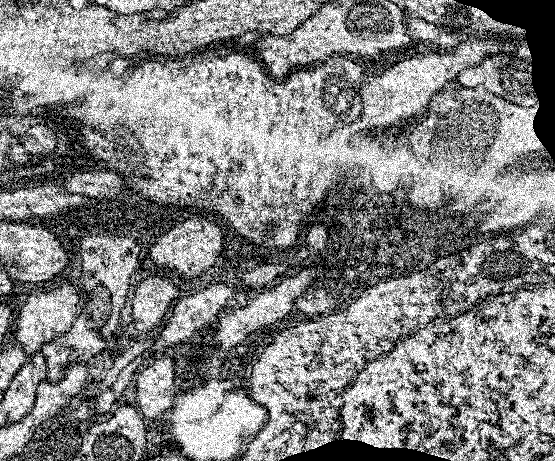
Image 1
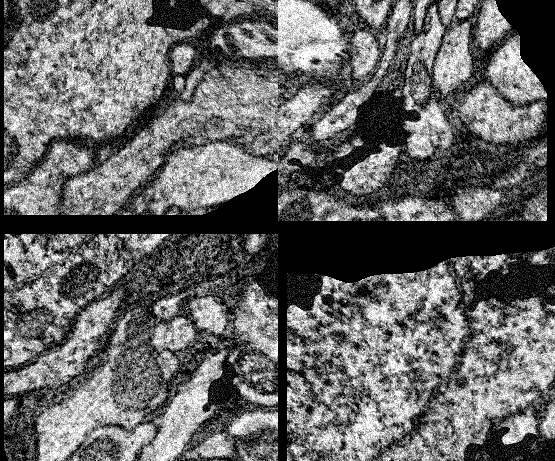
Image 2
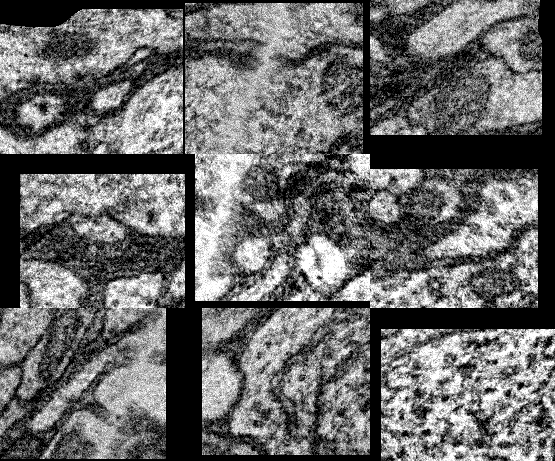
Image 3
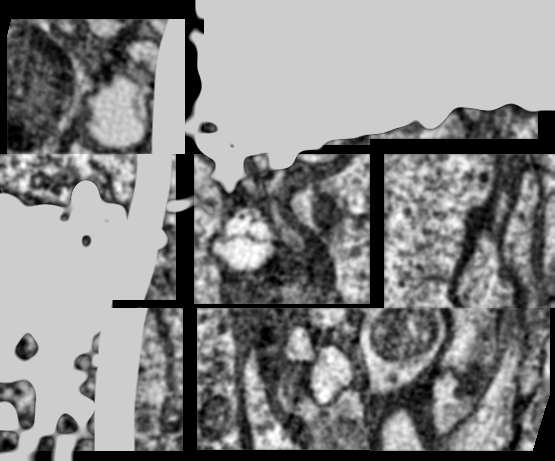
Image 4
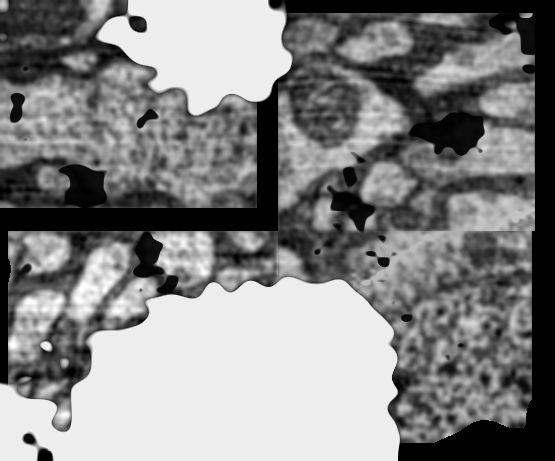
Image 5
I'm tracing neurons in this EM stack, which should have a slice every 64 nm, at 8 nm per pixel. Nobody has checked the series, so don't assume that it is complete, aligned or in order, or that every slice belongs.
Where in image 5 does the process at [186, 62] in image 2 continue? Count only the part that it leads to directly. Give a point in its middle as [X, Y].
[83, 63]

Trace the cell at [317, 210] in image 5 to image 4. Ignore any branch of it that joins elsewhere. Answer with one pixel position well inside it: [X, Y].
[329, 314]

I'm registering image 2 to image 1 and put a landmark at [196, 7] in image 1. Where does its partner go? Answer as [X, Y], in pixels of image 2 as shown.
[151, 174]

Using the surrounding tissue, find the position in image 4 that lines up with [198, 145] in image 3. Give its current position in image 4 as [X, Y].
[409, 185]

